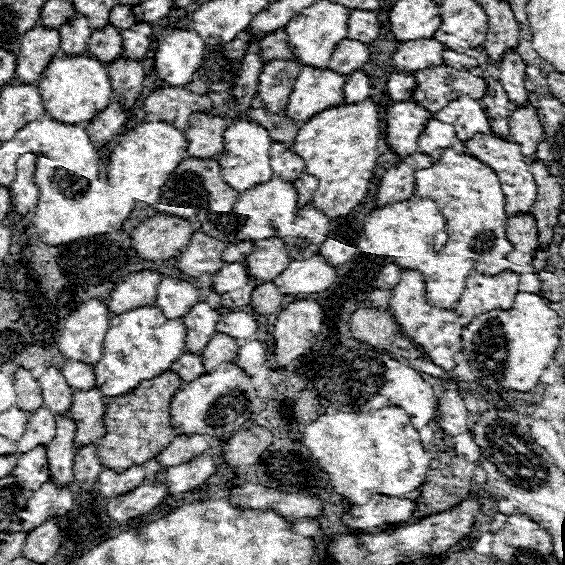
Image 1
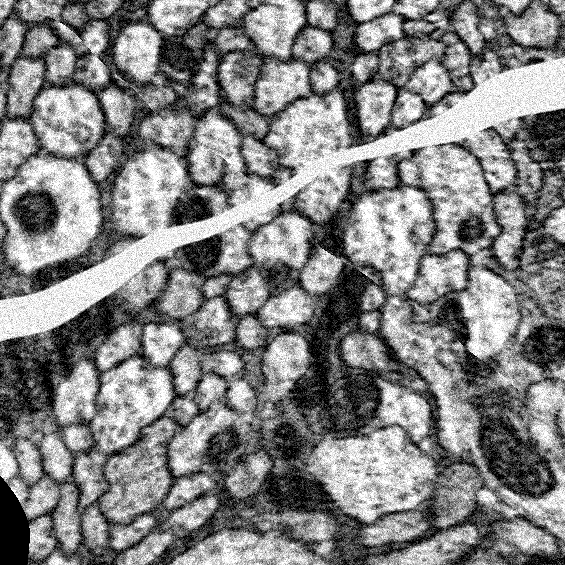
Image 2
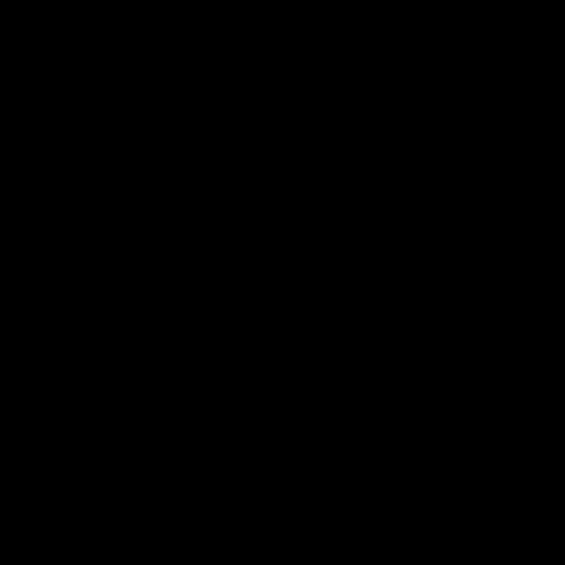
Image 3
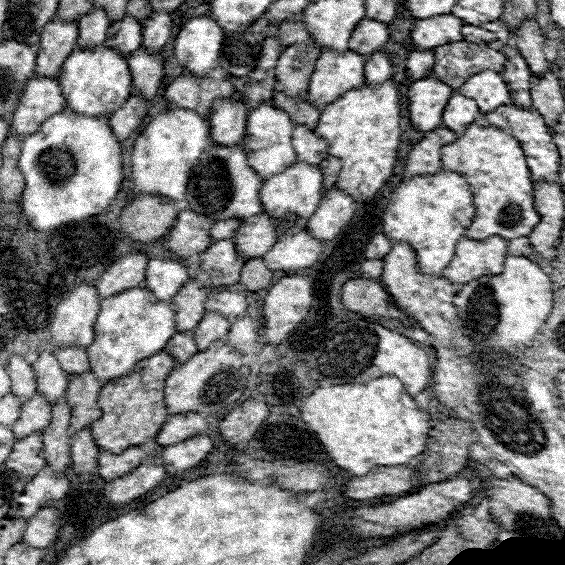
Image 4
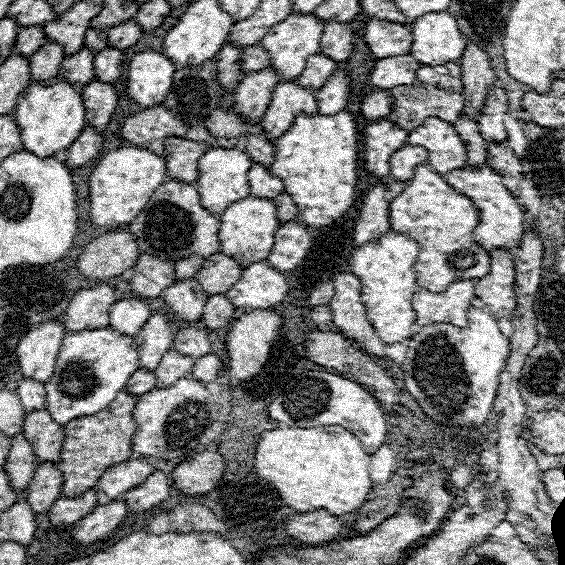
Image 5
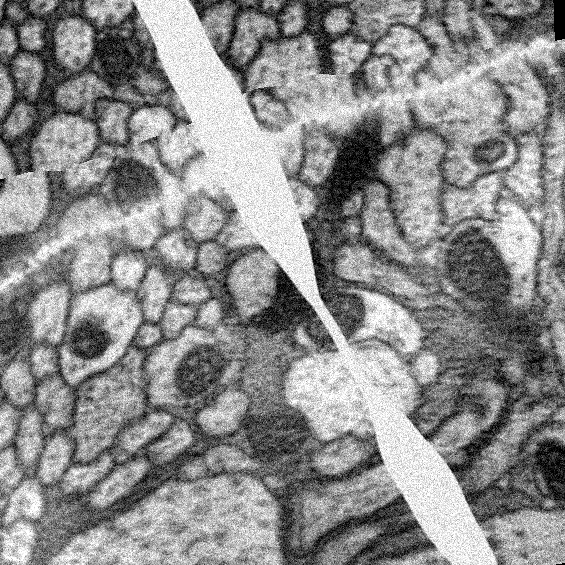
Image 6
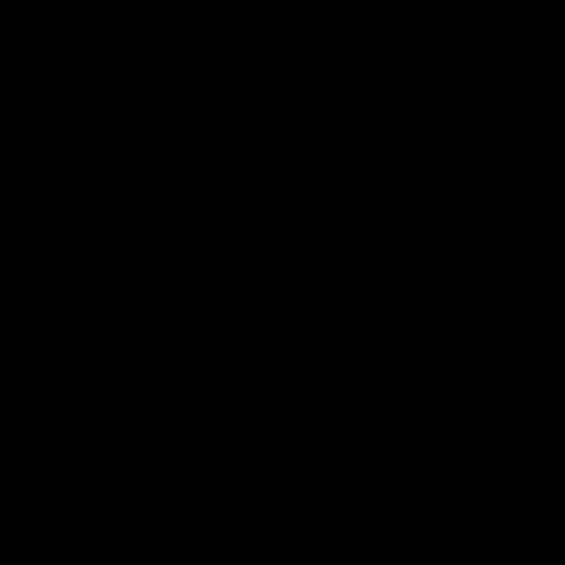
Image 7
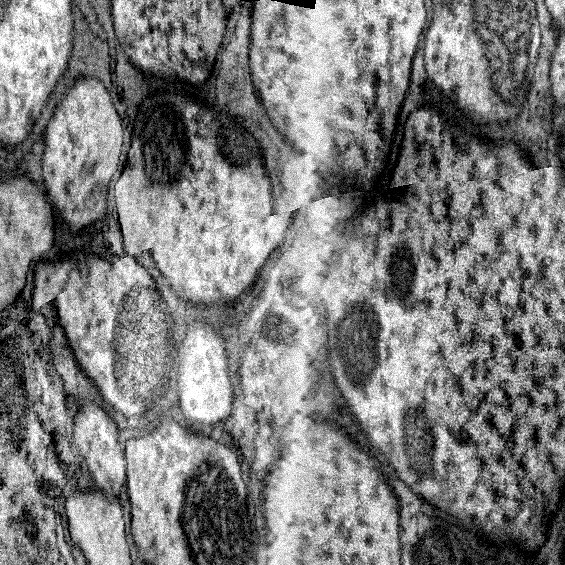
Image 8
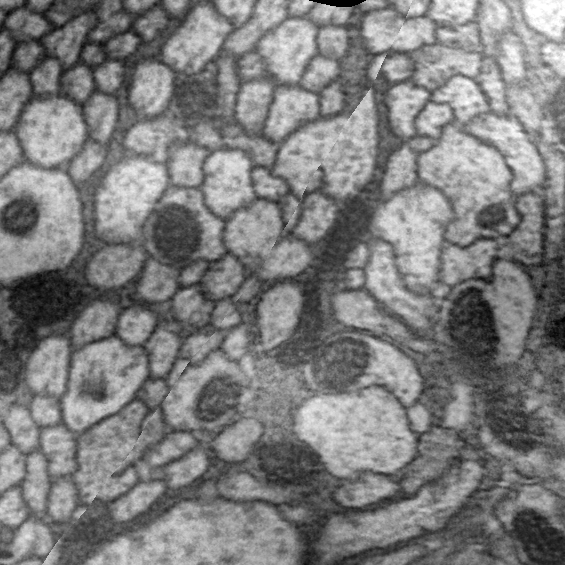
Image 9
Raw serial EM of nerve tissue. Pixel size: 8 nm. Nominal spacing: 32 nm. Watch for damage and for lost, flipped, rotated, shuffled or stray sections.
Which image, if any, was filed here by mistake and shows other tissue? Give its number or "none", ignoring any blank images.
8

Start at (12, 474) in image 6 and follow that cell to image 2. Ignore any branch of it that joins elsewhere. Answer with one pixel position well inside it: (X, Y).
(36, 542)

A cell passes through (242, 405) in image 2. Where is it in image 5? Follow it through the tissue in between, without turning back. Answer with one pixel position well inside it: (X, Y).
(207, 370)

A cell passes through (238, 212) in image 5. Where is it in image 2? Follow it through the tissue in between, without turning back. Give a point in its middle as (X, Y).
(279, 251)

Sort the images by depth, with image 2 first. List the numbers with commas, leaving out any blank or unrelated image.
2, 4, 1, 9, 6, 5

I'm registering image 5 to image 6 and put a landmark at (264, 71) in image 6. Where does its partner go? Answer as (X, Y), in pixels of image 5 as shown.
(295, 147)

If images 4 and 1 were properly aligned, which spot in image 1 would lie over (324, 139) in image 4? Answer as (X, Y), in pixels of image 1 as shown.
(300, 158)

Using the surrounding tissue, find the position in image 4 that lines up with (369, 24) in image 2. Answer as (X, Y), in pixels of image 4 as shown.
(427, 22)

